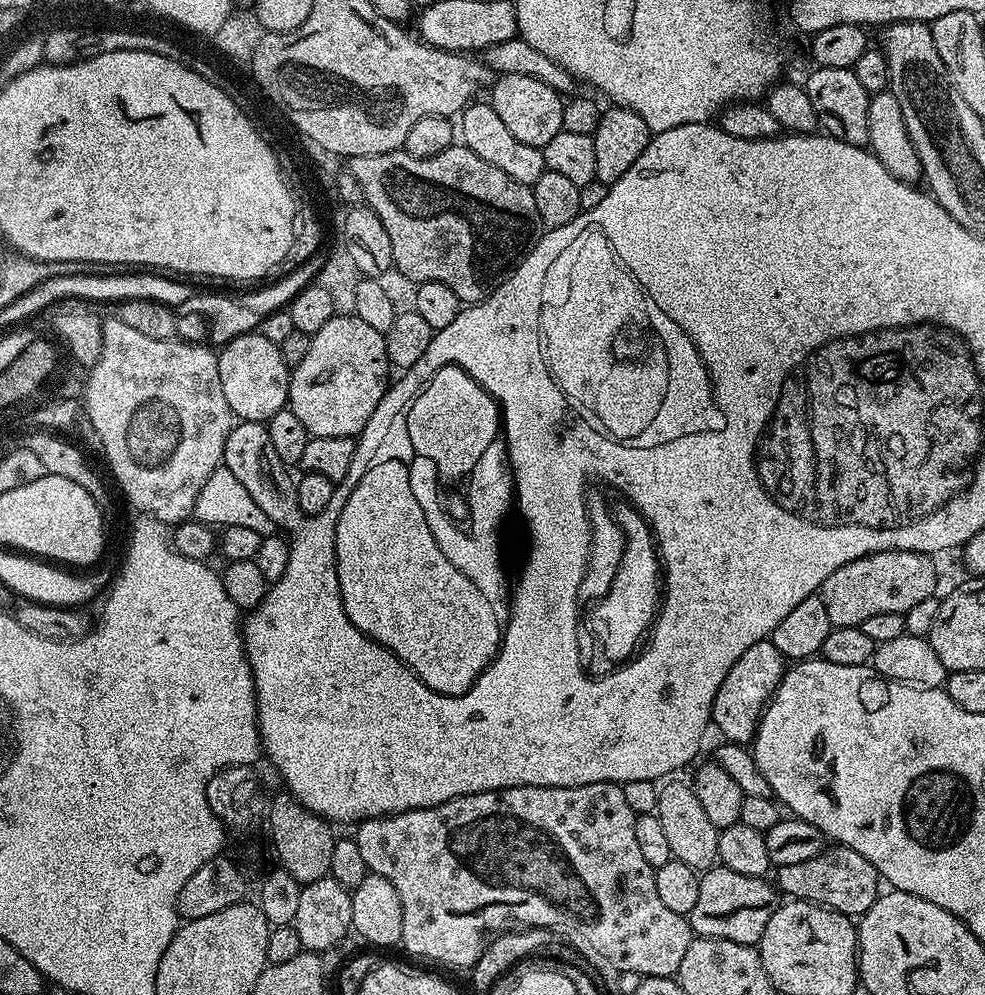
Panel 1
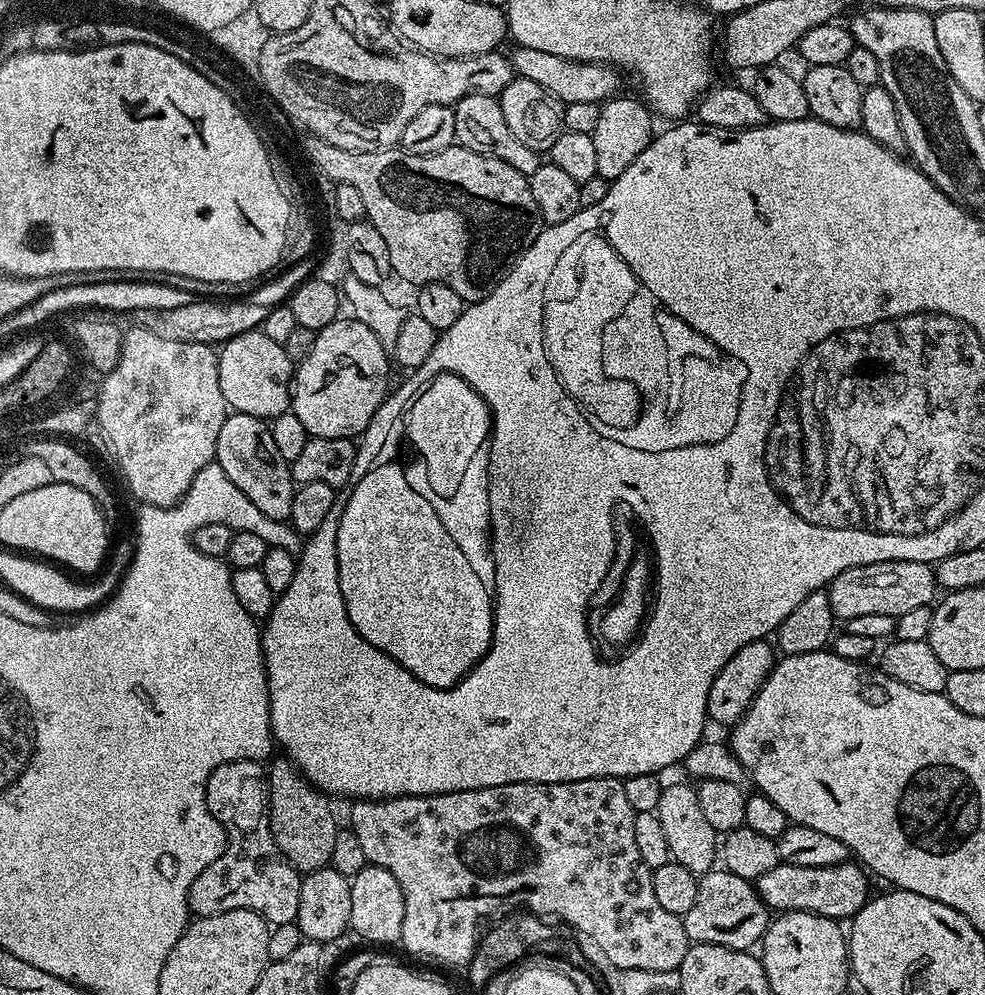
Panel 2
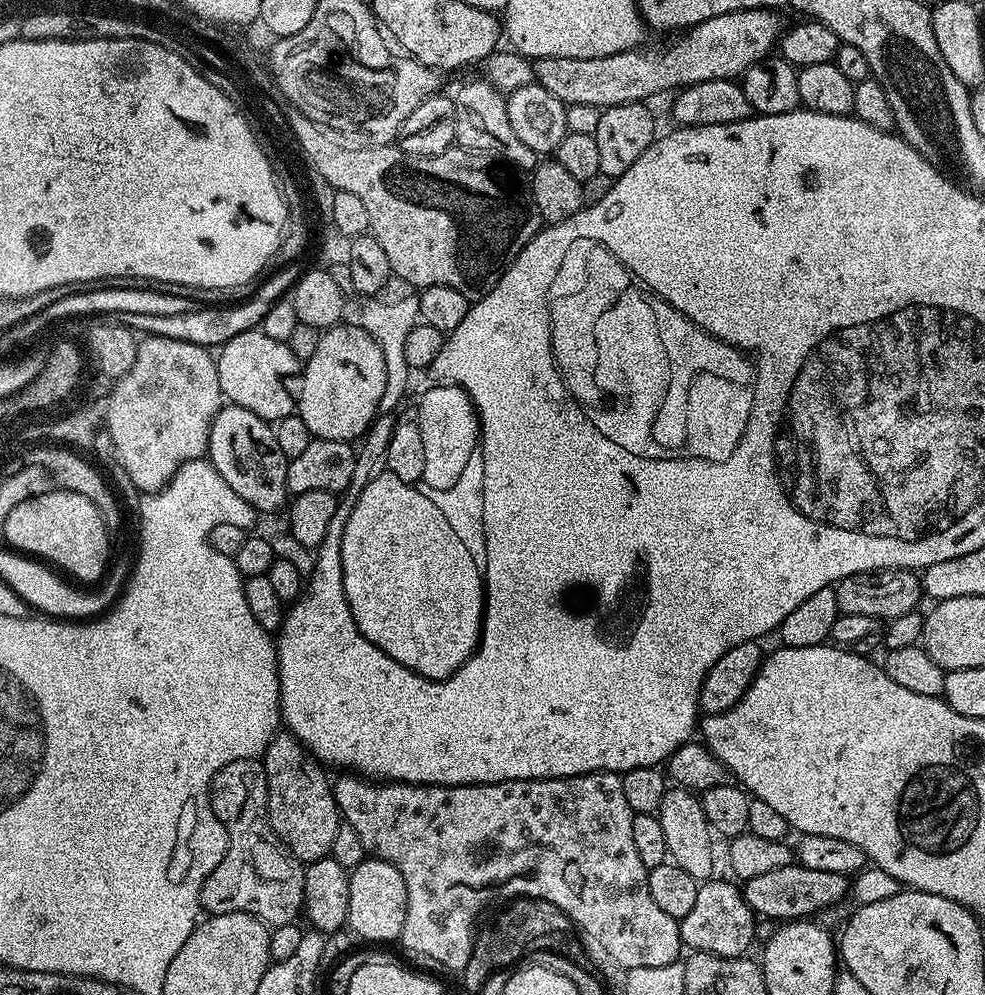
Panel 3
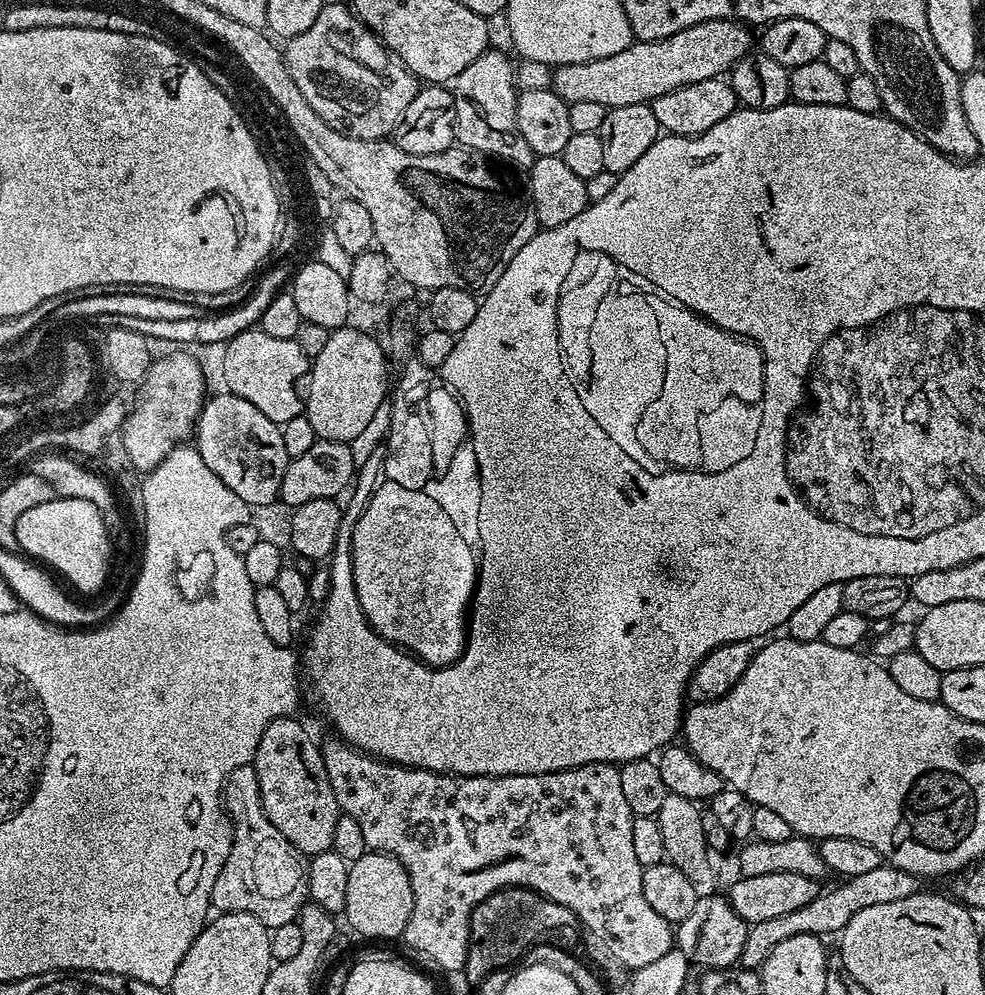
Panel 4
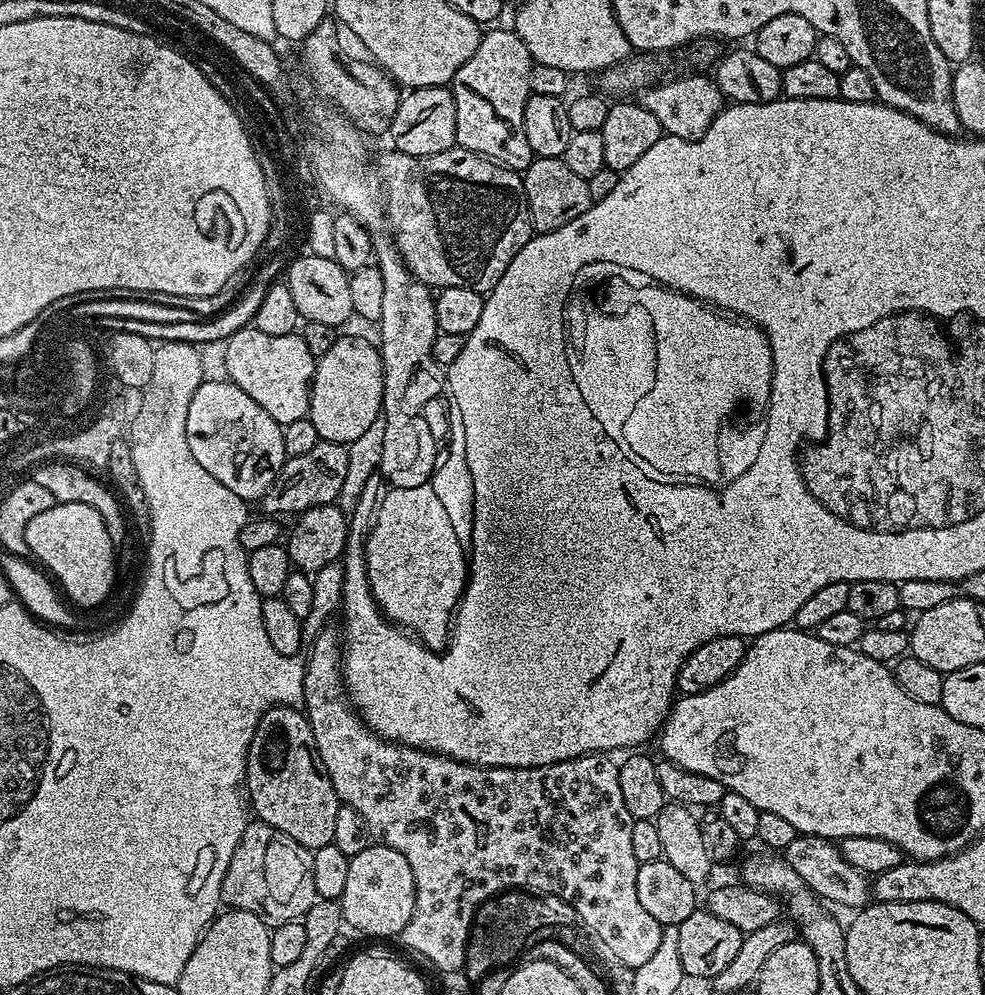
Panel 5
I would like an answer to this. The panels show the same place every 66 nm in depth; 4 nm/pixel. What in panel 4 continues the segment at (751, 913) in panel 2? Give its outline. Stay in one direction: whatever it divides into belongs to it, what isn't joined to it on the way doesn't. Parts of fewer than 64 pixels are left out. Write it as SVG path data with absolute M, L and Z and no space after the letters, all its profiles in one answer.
M701 895L694 902L690 918L682 918L682 922L675 925L674 944L688 959L689 965L696 967L697 964L700 970L731 968L739 961L742 946L746 946L749 927L723 895Z

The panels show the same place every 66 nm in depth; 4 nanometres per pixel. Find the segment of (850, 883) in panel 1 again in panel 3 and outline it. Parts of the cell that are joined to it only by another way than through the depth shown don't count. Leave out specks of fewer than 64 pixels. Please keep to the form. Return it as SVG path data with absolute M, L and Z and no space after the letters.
M793 862L761 874L758 878L743 881L742 891L745 902L752 907L757 917L768 922L787 922L812 918L815 912L823 913L839 905L840 899L849 895L850 880L842 874L826 874L826 870L810 870L799 862Z

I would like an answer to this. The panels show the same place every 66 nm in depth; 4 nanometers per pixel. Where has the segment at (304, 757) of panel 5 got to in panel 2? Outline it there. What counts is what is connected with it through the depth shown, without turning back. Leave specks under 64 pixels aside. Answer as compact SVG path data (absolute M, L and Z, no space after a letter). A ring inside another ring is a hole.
M287 758L273 759L268 774L268 821L278 850L301 874L327 868L332 863L334 838L338 831L329 797L304 777ZM276 760L276 761L275 761Z

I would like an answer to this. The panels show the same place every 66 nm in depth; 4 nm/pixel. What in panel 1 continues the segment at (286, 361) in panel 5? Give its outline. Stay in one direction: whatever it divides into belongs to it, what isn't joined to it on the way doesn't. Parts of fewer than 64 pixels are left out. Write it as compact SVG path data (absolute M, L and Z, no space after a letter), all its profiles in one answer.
M258 330L224 344L216 361L218 378L222 378L222 394L226 394L233 417L244 422L266 422L287 405L290 370L282 358L279 344L262 338Z

